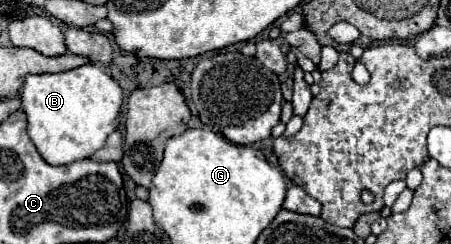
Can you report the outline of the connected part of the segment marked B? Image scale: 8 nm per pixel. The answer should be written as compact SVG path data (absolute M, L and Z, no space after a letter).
M88 63L54 75L26 75L20 101L38 153L46 163L60 167L88 159L104 147L106 137L120 123L122 89L100 65Z

